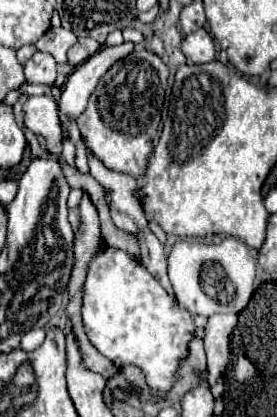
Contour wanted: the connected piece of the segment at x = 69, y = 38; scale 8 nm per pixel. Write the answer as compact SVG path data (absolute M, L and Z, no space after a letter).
M57 27L57 29L49 29L35 45L37 51L43 51L43 53L49 53L55 57L57 63L65 63L67 61L67 49L71 45L75 45L77 37L63 29L63 27Z

